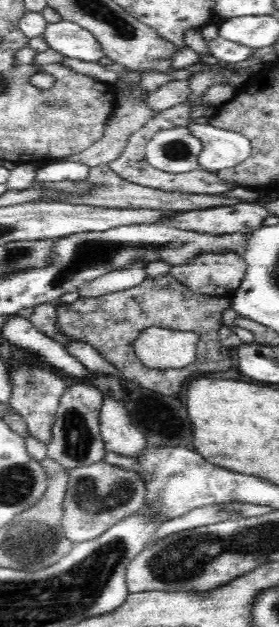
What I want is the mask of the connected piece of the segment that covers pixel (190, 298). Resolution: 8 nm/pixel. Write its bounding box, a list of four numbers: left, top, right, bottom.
[56,274,234,396]

